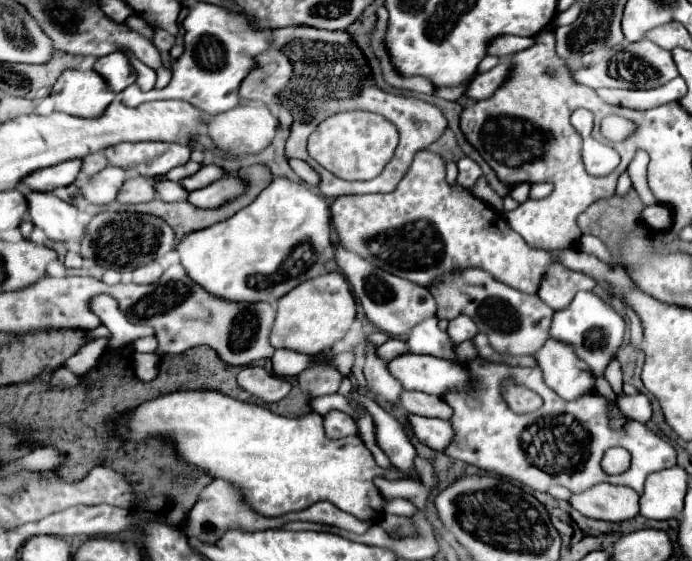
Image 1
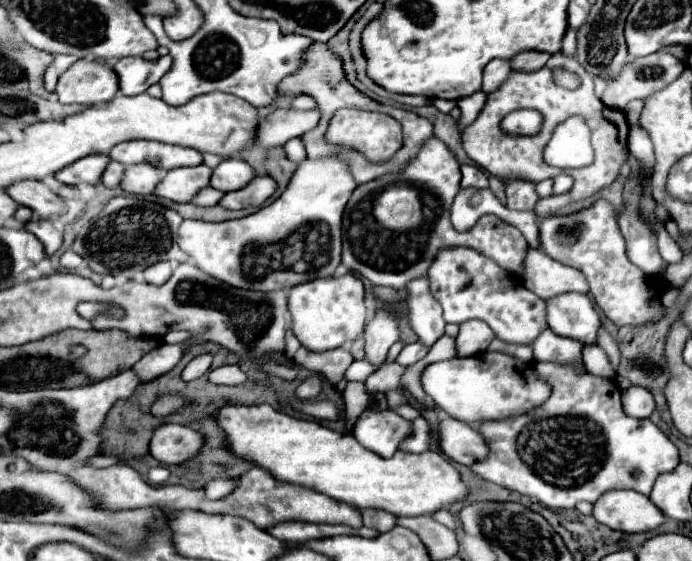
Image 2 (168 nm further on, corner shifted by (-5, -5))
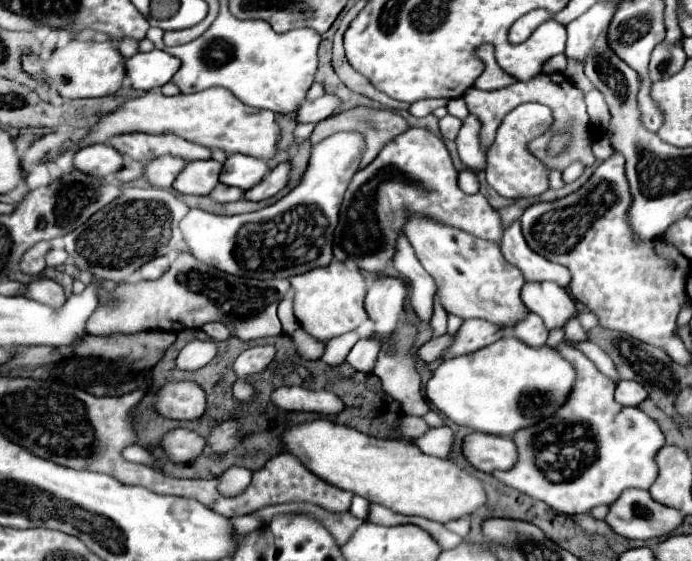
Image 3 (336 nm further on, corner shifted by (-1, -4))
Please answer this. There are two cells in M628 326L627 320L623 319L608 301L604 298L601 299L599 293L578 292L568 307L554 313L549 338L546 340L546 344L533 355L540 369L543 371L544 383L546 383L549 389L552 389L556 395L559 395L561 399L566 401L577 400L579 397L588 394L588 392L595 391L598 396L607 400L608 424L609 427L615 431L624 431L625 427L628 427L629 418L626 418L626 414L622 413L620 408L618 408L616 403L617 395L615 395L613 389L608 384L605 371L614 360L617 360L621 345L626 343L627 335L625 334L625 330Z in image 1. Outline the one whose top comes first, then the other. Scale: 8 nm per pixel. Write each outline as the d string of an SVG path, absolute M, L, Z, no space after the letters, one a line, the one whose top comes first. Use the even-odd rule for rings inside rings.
M578 292L568 307L554 313L549 333L549 338L561 341L574 348L579 359L587 364L587 368L591 370L591 376L594 377L592 391L607 400L608 424L615 431L624 431L625 427L628 427L629 418L626 418L626 414L618 408L617 395L608 384L605 371L614 360L617 360L621 345L626 343L625 330L628 326L627 320L623 319L608 301L604 298L601 299L599 293Z
M548 338L533 356L543 371L544 383L561 399L577 400L592 391L591 370L570 345Z

